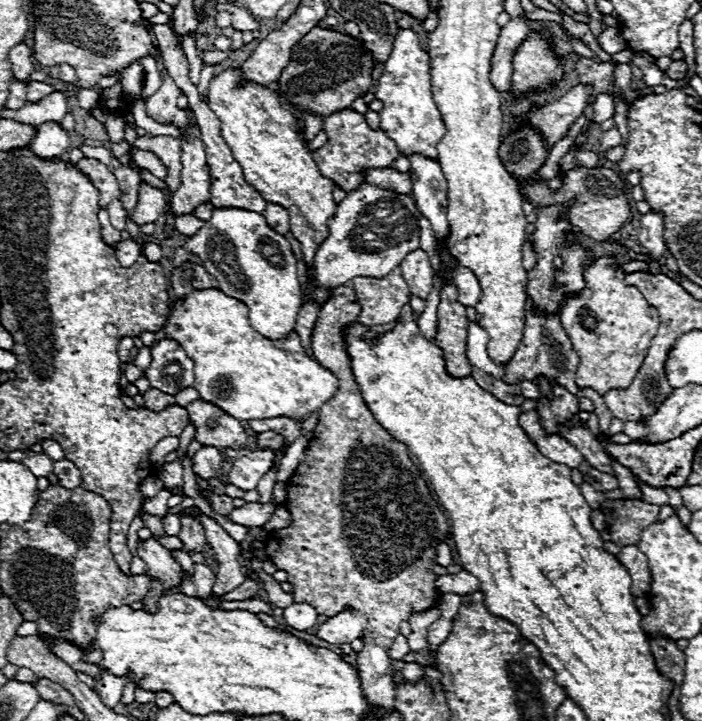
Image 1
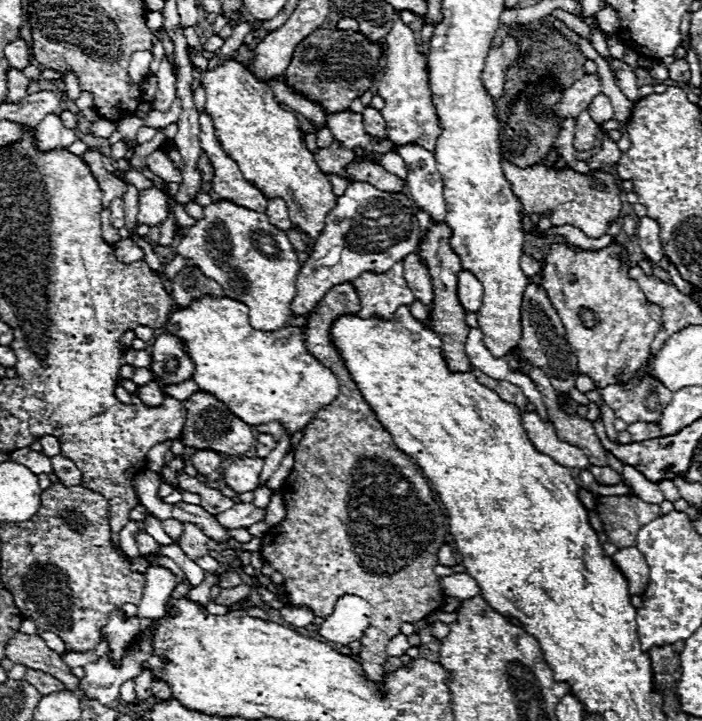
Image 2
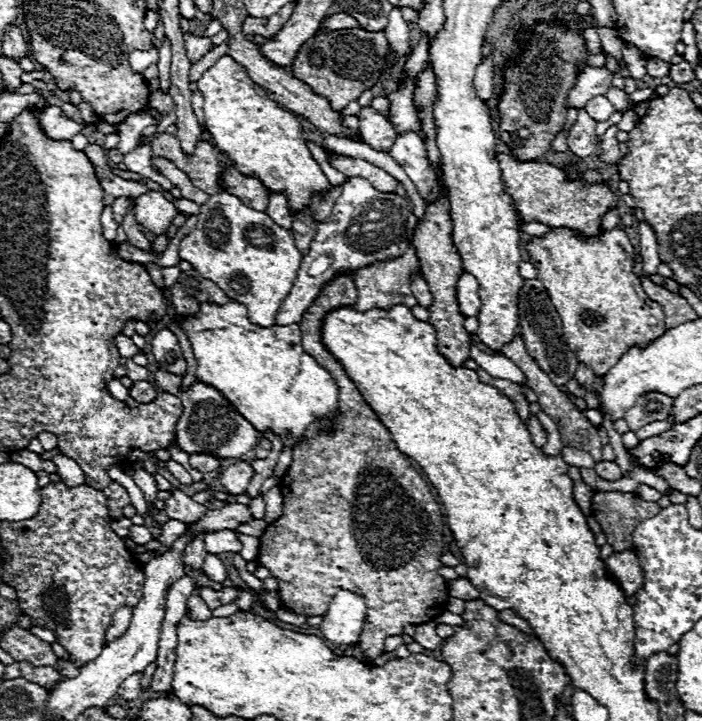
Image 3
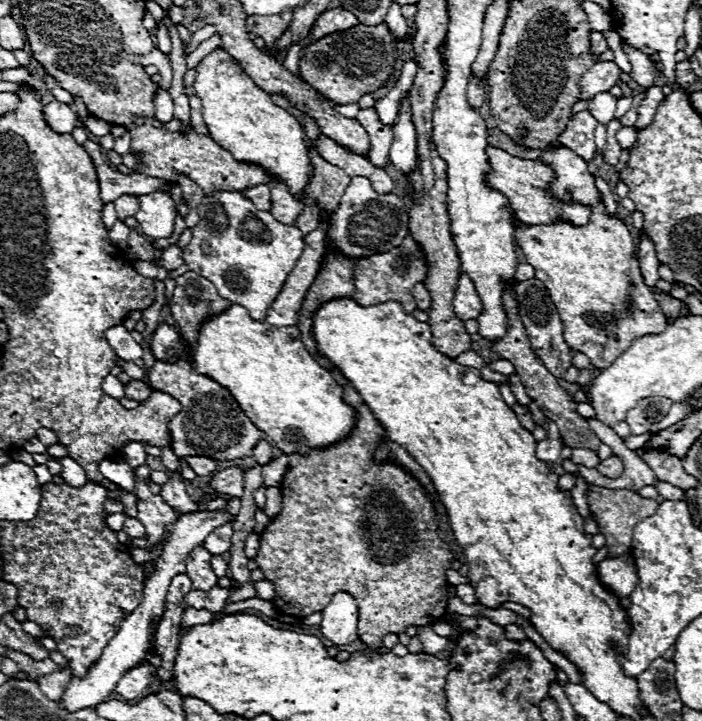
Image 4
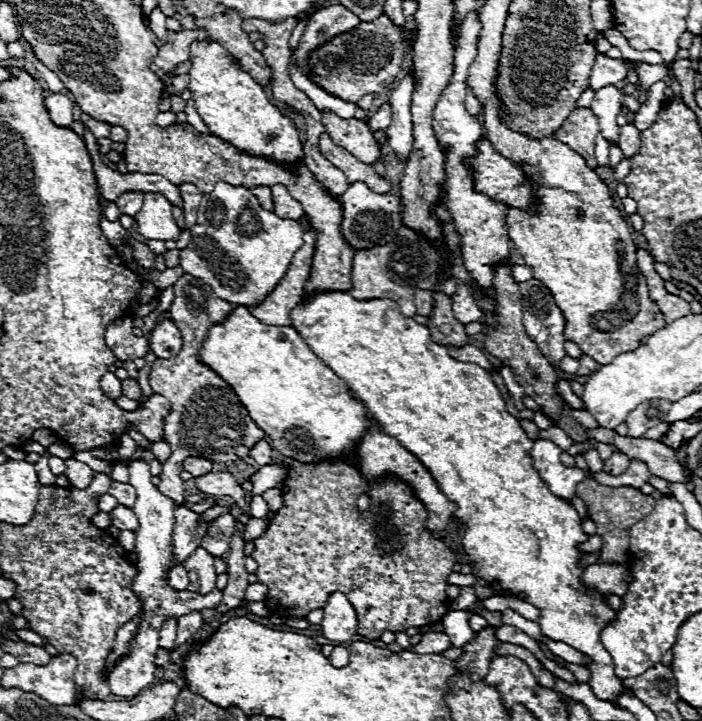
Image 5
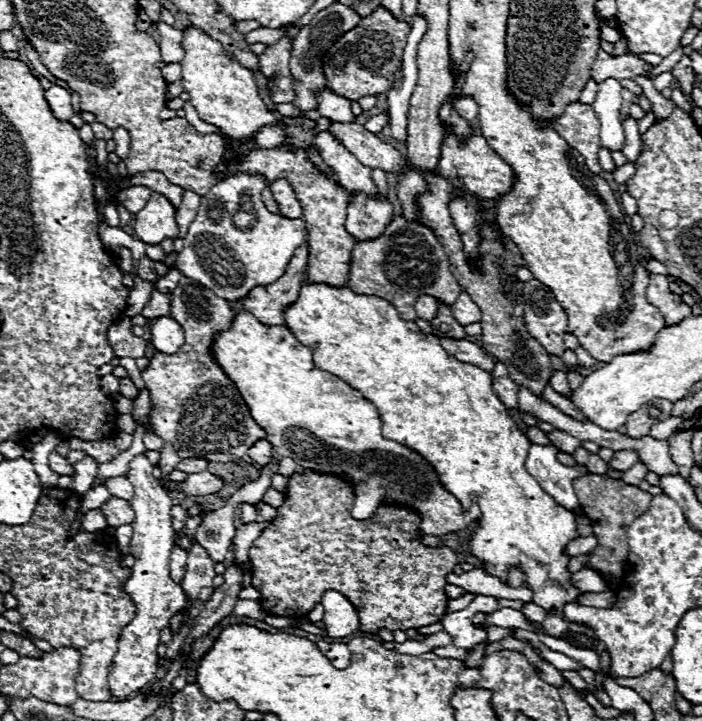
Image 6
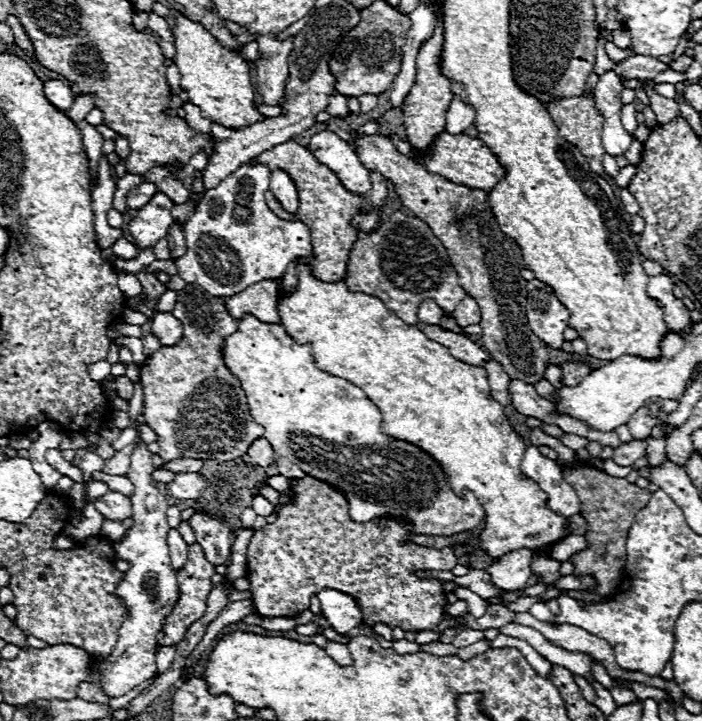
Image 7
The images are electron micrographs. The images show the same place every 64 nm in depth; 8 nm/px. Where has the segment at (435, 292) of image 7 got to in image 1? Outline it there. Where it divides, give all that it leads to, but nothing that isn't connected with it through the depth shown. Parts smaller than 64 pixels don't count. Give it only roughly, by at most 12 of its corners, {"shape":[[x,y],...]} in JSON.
{"shape":[[400,268],[382,280],[360,276],[352,286],[358,322],[394,322],[410,302]]}

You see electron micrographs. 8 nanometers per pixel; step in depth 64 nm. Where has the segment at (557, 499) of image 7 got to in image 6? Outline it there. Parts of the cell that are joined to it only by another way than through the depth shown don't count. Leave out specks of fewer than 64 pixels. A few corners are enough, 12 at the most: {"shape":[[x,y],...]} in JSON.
{"shape":[[530,446],[526,470],[554,502],[574,512],[572,480],[586,466],[556,460],[556,446]]}

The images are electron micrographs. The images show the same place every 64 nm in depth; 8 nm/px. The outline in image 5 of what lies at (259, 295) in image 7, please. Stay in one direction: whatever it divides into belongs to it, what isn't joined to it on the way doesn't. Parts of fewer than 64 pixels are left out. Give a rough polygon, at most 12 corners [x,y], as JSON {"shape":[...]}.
{"shape":[[314,232],[294,254],[286,276],[250,312],[270,326],[290,326],[310,276]]}

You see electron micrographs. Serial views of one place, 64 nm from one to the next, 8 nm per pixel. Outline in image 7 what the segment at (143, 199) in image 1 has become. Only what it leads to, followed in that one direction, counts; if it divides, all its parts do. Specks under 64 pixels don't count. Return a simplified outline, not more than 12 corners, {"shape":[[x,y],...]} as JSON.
{"shape":[[158,192],[128,222],[144,250],[172,224],[172,200]]}

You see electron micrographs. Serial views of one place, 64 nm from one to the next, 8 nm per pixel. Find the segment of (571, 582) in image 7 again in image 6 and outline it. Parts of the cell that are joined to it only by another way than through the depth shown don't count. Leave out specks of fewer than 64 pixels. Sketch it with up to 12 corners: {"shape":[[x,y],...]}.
{"shape":[[580,570],[570,582],[582,592],[606,592],[596,570]]}

